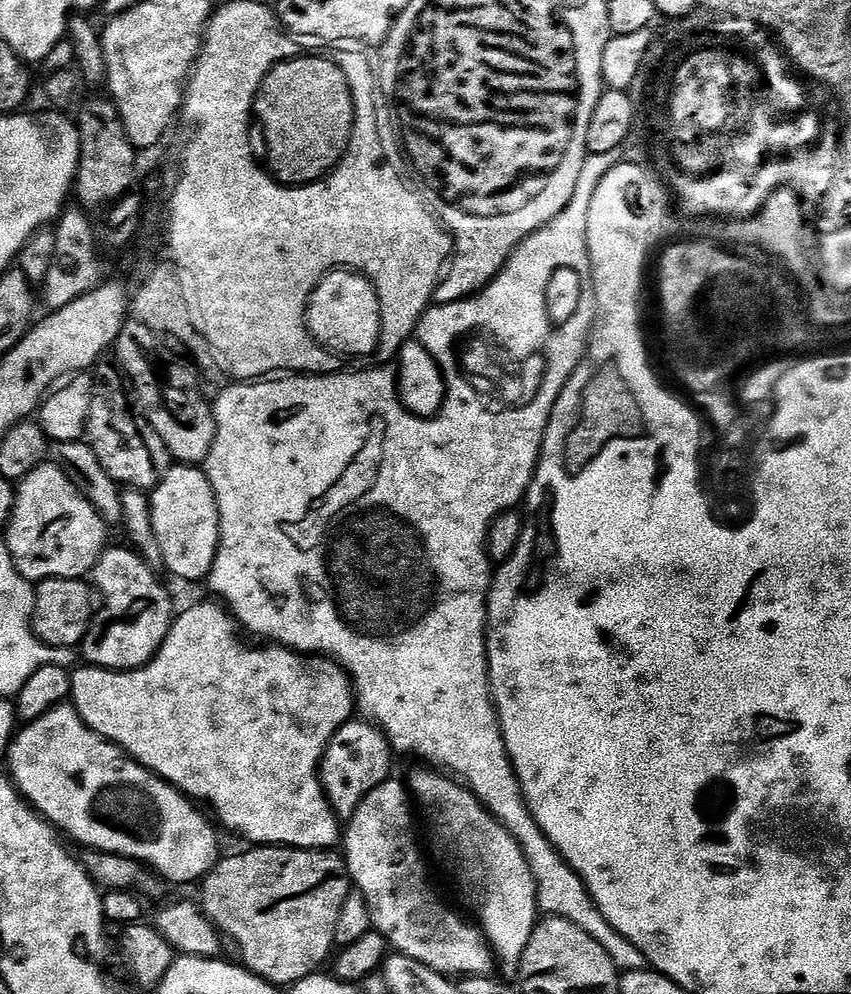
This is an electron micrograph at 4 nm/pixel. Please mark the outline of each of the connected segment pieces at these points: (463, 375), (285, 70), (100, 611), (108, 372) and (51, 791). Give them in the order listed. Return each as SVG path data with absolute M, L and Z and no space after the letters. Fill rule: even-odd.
M585 166L582 170L582 174L578 178L578 186L576 187L574 198L570 198L570 206L566 206L566 210L562 210L562 214L558 214L558 218L554 218L550 221L545 228L539 228L537 232L530 234L524 239L524 241L514 249L511 256L508 257L508 261L504 263L502 271L500 271L481 292L477 292L475 296L467 296L465 300L455 300L449 304L436 304L435 306L429 307L428 311L425 312L423 318L420 320L420 325L416 328L414 336L415 339L419 340L422 346L433 355L434 359L439 361L440 369L444 373L444 380L447 384L447 396L444 400L444 406L436 416L432 416L428 419L412 416L411 413L403 407L400 402L400 389L397 387L397 369L392 366L380 366L384 368L368 368L372 366L364 366L361 367L364 368L361 372L339 370L327 374L284 374L279 378L261 378L255 382L232 382L225 386L214 398L212 413L216 419L216 437L214 438L214 446L210 446L210 454L207 460L204 461L202 467L204 471L208 473L208 481L216 495L218 514L220 515L218 554L214 558L214 566L210 570L206 584L207 587L212 587L214 595L221 596L221 598L216 598L219 598L222 601L223 607L235 617L239 627L241 629L249 628L254 635L265 636L265 638L268 639L265 641L271 642L276 646L291 648L293 652L319 654L335 660L354 681L354 704L358 709L359 715L363 717L363 719L375 724L377 728L382 729L397 753L405 752L408 756L417 756L420 762L423 762L425 765L435 766L437 769L459 778L467 787L471 788L472 792L483 802L484 807L488 809L491 816L495 818L503 828L510 830L510 834L514 834L514 838L518 842L518 846L522 846L522 850L526 854L526 862L530 862L530 870L534 874L537 909L539 909L544 916L566 918L570 922L574 922L574 926L578 926L578 930L586 930L586 934L590 934L590 938L594 938L594 942L598 942L598 946L602 946L602 950L606 950L606 954L610 954L610 958L616 964L617 969L619 969L621 973L625 973L647 969L649 967L647 958L642 954L642 950L638 950L638 946L634 946L622 934L618 934L618 930L614 930L614 926L610 926L610 922L606 922L602 910L598 910L596 904L590 898L590 894L586 890L582 878L578 878L578 874L575 870L560 857L560 851L552 845L550 838L546 838L542 826L538 826L534 814L528 809L528 803L522 794L520 783L516 777L516 771L510 762L508 751L504 745L504 735L500 729L500 719L496 717L496 706L492 699L492 686L488 683L488 637L486 635L488 631L488 591L492 588L492 577L494 575L494 565L488 558L488 531L498 516L501 516L503 512L513 511L513 509L517 507L516 503L518 503L519 500L521 503L521 501L527 497L528 488L532 485L532 476L536 472L536 464L540 461L540 447L544 441L544 431L548 425L548 419L554 410L554 406L558 402L558 398L562 394L562 390L566 386L566 382L571 378L574 374L574 370L582 362L584 352L588 349L588 338L592 334L592 325L596 322L596 295L592 289L594 273L592 263L588 257L588 235L586 234L586 226L590 222L590 198L594 198L594 190L598 190L599 181L600 176L596 174L592 176L592 168ZM552 268L556 268L556 318L554 318L554 314L548 316L548 312L544 312L544 308L542 308L542 292L544 292L544 284L546 284L546 280L548 280Z
M295 56L284 62L279 62L279 64L275 65L275 67L269 71L265 80L261 83L259 92L257 92L253 109L255 119L258 118L264 136L264 144L268 156L268 164L266 160L267 169L275 179L282 184L287 184L289 187L303 187L315 183L317 180L323 179L324 176L328 175L328 173L339 164L341 157L344 156L344 152L348 148L349 139L352 137L353 118L355 116L352 91L346 79L346 74L342 72L342 68L334 63L331 57L328 56L324 56L324 58L320 56L302 57L303 56Z
M105 547L90 573L91 583L98 589L98 607L82 641L82 656L91 667L127 672L143 668L160 651L172 629L174 611L167 590L152 573L153 565L147 564L131 547L112 547Z
M108 358L96 361L92 378L92 401L88 415L86 443L98 454L102 470L124 488L151 490L157 488L162 478L173 467L174 461L168 455L162 438L150 426L140 411L140 405L120 365Z
M65 702L36 720L25 723L8 745L6 763L11 779L29 805L63 835L65 832L78 843L85 844L85 849L129 856L131 860L138 860L147 866L169 885L195 885L221 859L217 825L211 819L208 821L199 812L201 809L173 784L154 775L149 768L133 760L124 749L99 736L76 713L71 703Z

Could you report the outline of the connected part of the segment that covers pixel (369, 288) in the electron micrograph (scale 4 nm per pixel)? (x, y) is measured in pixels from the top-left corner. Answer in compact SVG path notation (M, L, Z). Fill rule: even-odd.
M334 268L327 276L322 276L316 283L312 297L308 299L308 333L318 342L320 348L335 352L341 358L349 356L352 360L368 362L371 356L377 355L380 347L380 327L382 326L382 310L380 296L372 281L359 270L351 268Z

